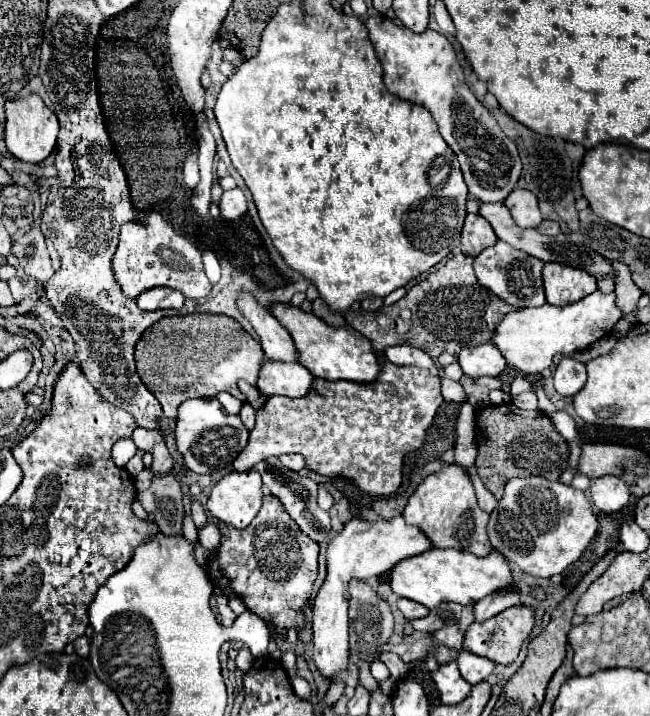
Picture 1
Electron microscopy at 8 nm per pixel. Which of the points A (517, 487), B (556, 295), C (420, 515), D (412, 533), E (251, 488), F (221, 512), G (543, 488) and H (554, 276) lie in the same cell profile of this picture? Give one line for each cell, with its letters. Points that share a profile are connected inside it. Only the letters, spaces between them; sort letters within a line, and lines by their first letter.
A G
B H
C
D
E F

